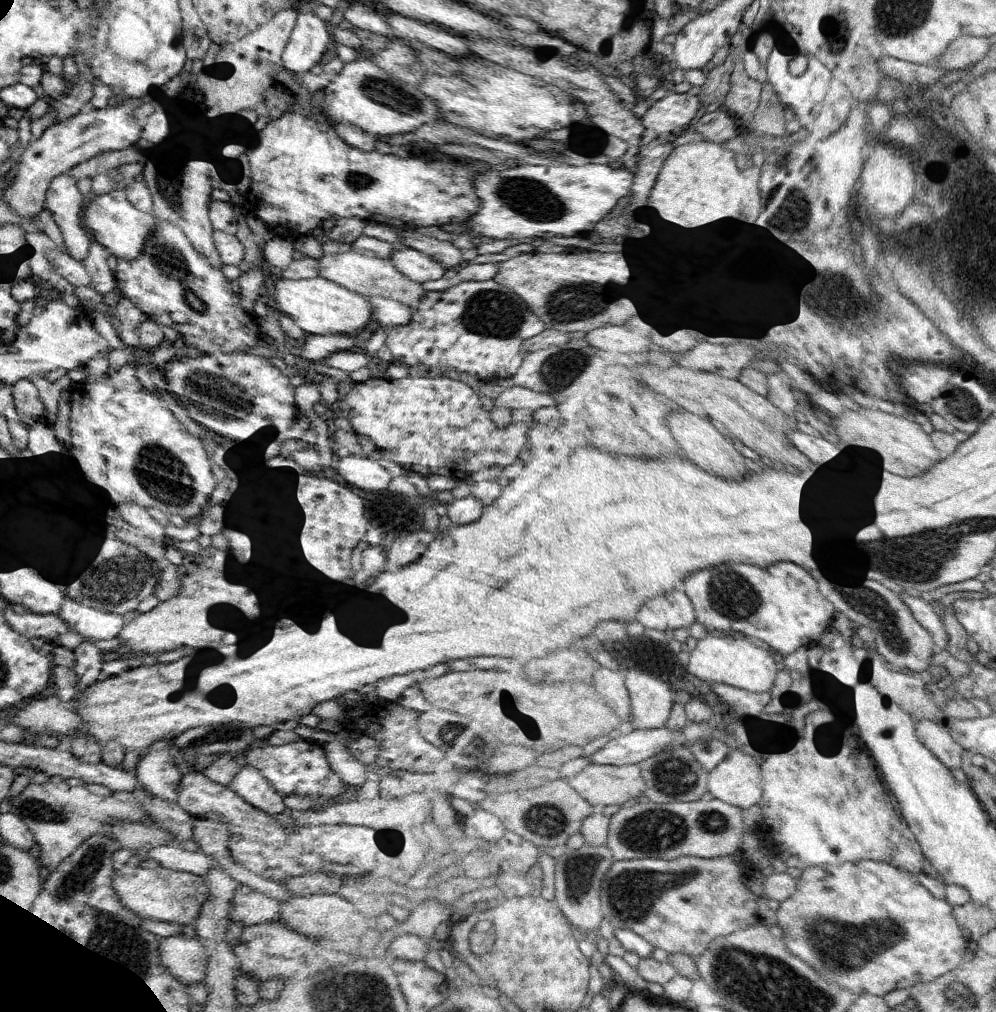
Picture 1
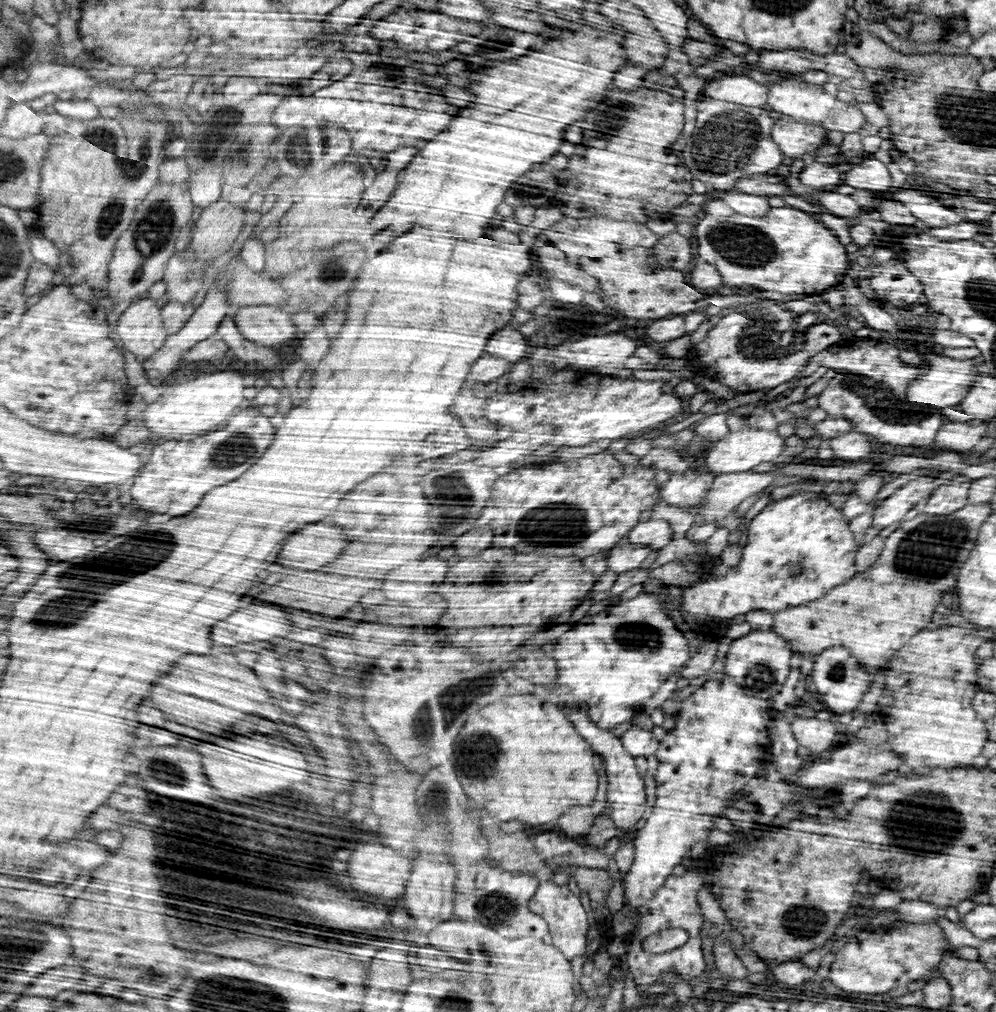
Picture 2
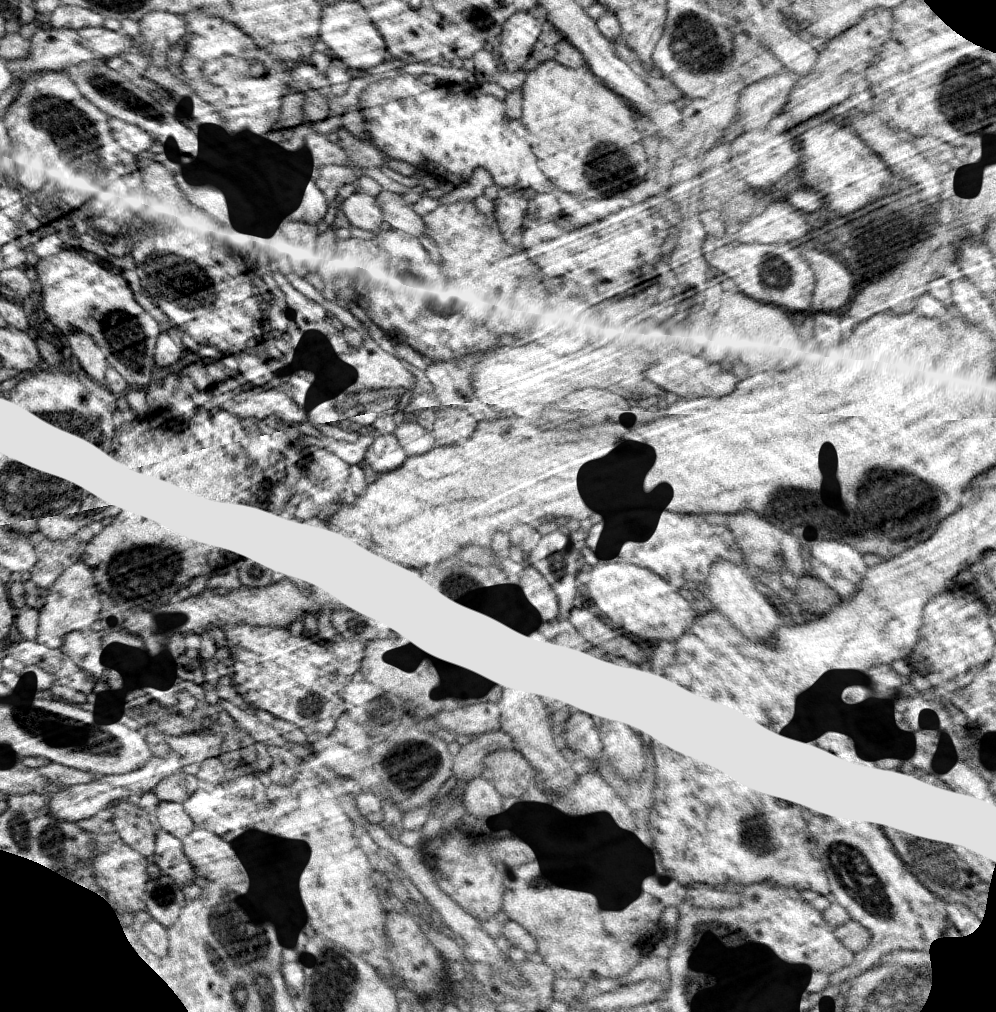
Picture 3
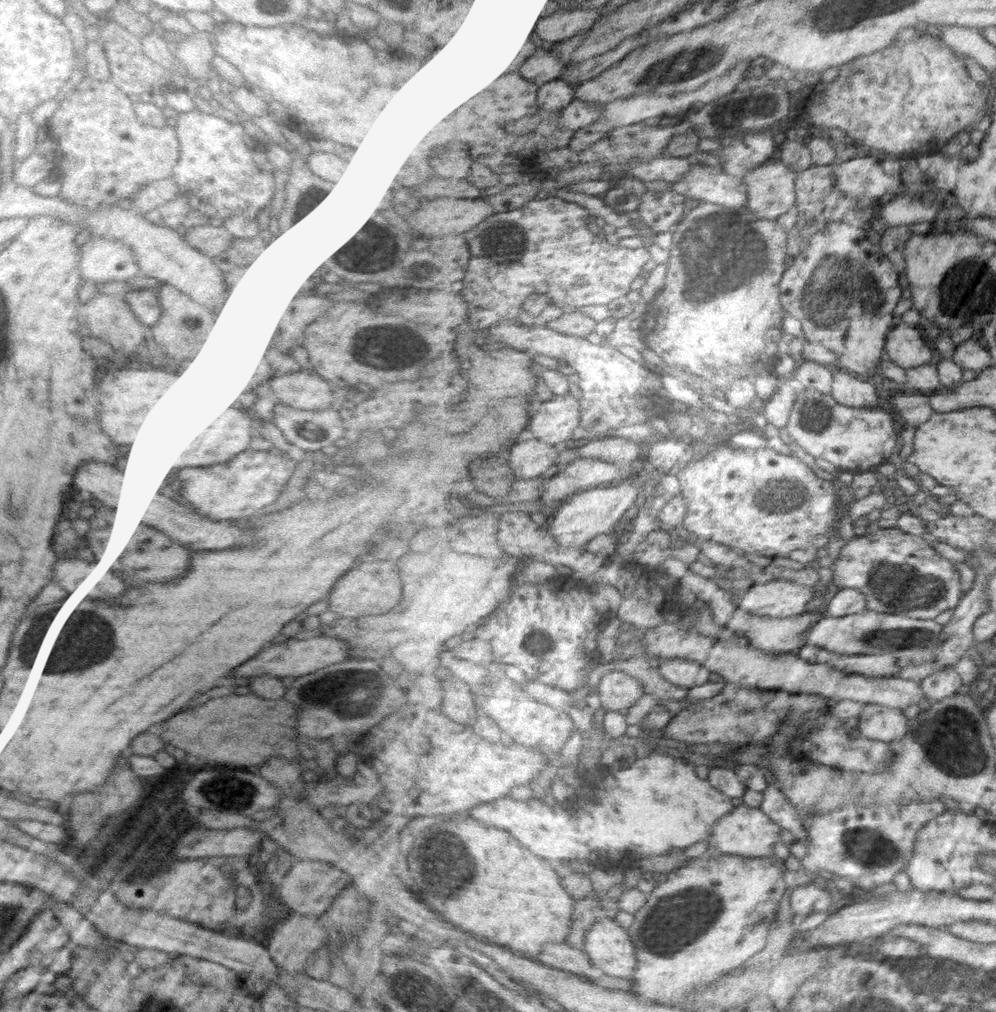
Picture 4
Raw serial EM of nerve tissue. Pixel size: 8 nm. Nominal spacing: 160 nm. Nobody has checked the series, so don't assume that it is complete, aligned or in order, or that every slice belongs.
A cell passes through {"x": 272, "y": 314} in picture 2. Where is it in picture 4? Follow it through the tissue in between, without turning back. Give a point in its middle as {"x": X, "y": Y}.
{"x": 299, "y": 391}

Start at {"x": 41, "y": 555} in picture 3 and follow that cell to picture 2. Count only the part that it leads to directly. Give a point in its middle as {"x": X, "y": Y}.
{"x": 679, "y": 66}

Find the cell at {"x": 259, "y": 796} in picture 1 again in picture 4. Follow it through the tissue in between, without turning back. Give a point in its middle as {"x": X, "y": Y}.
{"x": 673, "y": 170}

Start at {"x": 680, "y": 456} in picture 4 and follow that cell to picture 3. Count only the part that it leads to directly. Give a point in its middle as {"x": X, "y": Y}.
{"x": 255, "y": 370}

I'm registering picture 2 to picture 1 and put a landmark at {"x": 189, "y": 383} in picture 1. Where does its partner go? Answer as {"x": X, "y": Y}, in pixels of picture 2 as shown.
{"x": 769, "y": 320}

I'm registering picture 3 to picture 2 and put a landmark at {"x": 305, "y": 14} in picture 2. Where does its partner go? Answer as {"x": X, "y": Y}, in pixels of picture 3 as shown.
{"x": 280, "y": 797}

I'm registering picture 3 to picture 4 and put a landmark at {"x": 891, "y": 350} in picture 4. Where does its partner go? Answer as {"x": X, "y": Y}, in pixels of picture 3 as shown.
{"x": 31, "y": 353}

